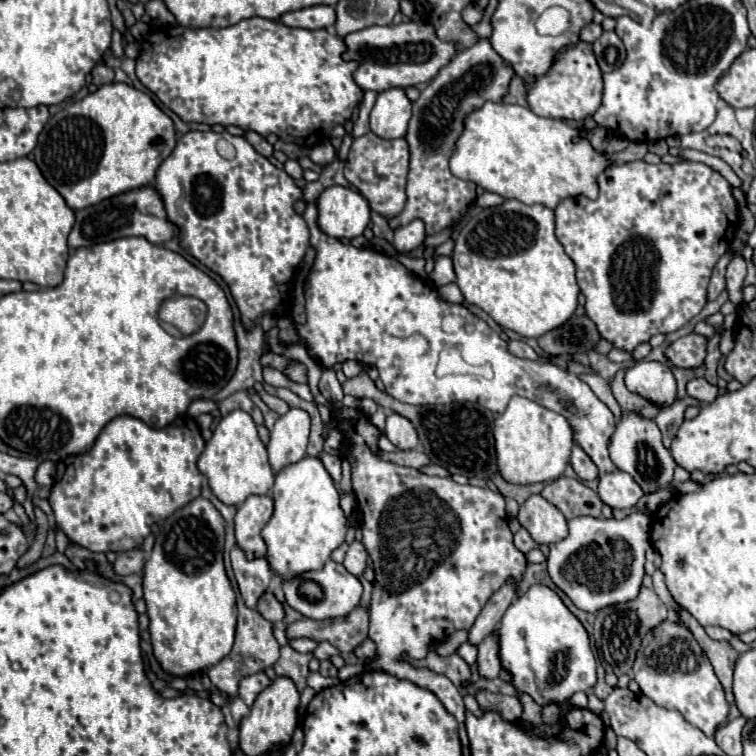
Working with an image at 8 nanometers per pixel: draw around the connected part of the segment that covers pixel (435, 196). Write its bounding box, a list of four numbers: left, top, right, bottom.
[388,39,512,235]

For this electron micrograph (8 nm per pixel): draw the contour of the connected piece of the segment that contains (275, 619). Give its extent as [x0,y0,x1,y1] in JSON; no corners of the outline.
[256,591,284,623]

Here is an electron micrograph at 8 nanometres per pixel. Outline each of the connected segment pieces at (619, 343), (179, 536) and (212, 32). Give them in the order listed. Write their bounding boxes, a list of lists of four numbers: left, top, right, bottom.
[[554,161,738,351],[144,497,236,677],[136,17,364,149]]

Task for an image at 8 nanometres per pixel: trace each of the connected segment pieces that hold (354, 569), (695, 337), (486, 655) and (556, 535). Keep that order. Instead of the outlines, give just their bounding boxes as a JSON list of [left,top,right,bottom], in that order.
[[344,541,368,577],[664,333,708,369],[478,631,500,679],[516,495,568,545]]

